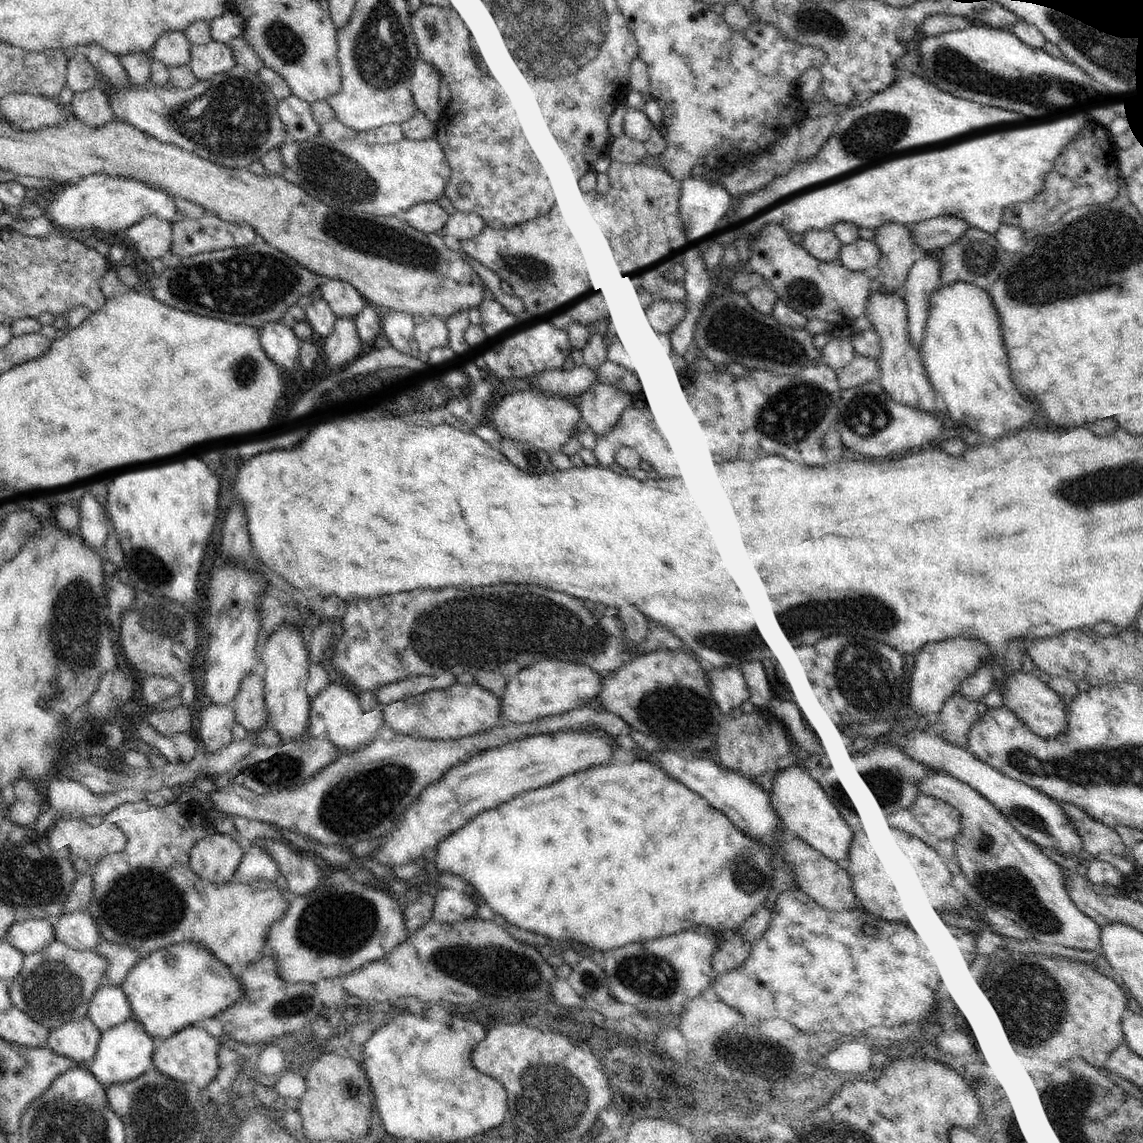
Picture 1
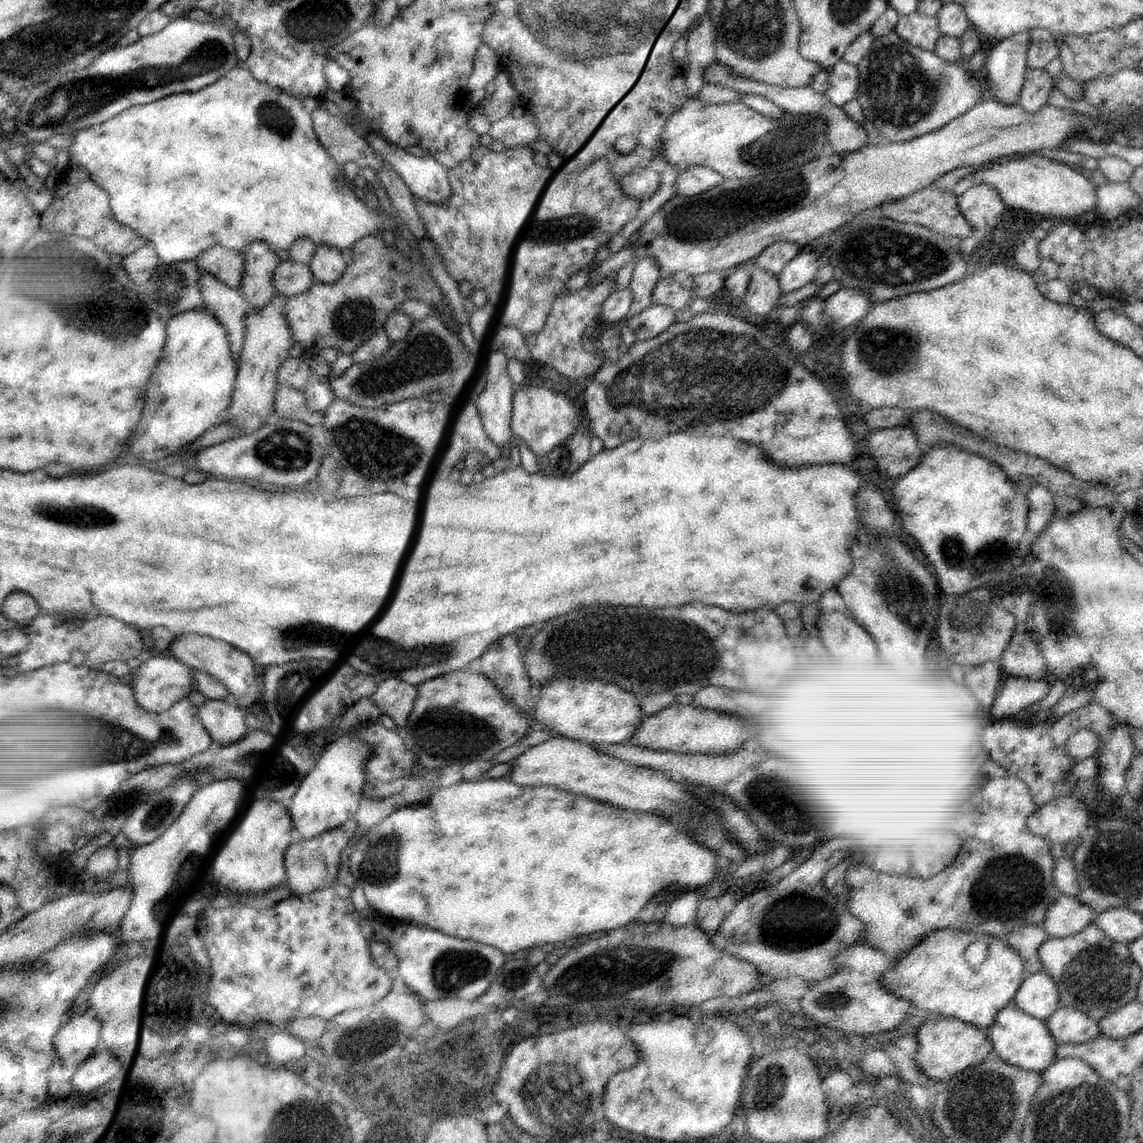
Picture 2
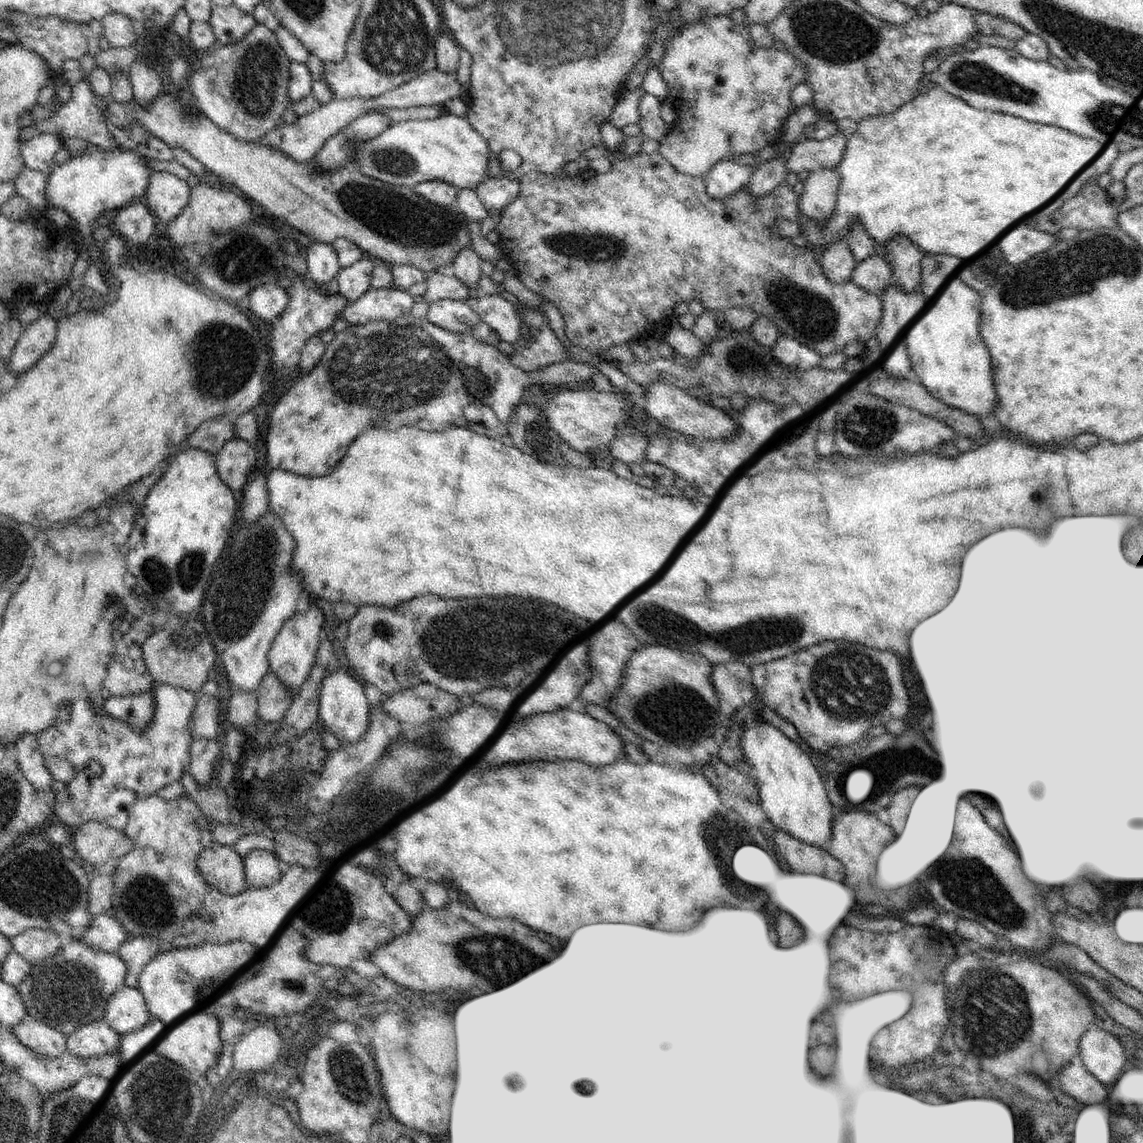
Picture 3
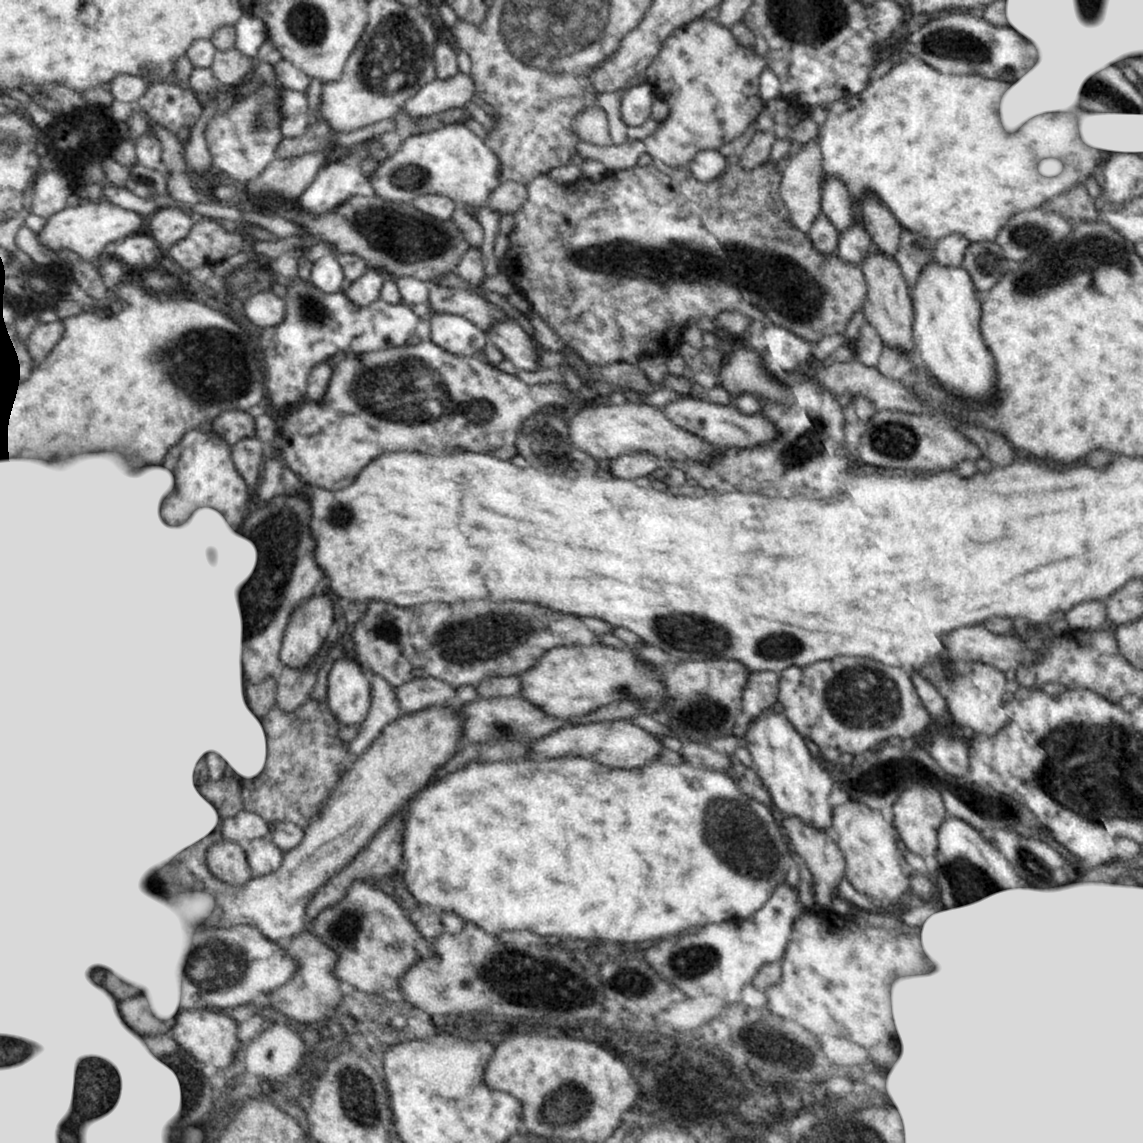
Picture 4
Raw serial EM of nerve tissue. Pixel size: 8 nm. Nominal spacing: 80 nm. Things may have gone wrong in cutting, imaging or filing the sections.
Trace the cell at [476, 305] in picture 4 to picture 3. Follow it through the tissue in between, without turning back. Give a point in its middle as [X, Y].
[440, 287]

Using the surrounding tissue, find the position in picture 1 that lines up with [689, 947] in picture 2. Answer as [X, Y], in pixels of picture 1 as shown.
[437, 945]

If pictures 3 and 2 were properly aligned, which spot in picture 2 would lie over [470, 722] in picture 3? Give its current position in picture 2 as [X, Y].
[679, 724]

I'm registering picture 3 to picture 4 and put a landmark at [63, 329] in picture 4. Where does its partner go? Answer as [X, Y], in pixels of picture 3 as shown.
[55, 325]

